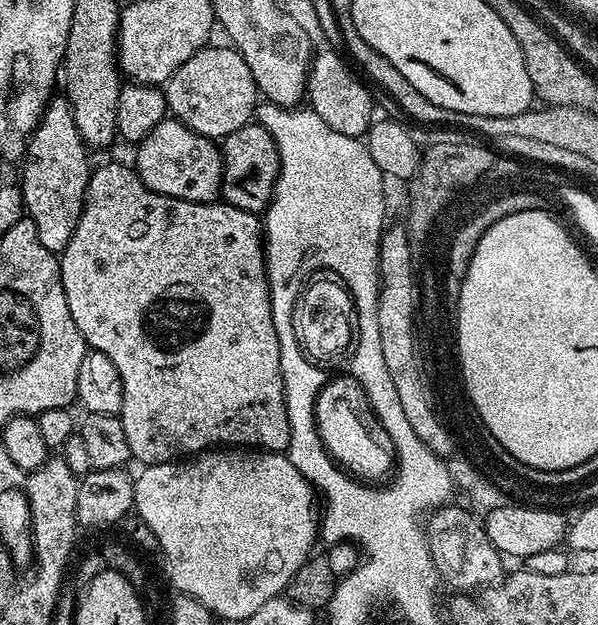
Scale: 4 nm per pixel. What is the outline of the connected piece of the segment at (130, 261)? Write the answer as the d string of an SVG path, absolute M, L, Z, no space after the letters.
M104 164L101 168L93 167L88 178L88 189L84 195L84 212L78 218L78 226L74 230L74 238L66 246L64 252L59 253L60 273L62 274L62 290L66 290L66 306L70 306L70 314L74 318L74 326L82 334L85 345L93 352L106 354L114 366L118 366L118 374L122 378L122 390L124 391L124 401L119 410L119 418L122 426L126 430L126 442L130 442L132 460L141 465L149 464L170 464L179 461L181 458L192 458L202 452L215 449L217 446L235 446L240 450L259 450L262 452L287 453L290 446L290 418L286 410L286 398L284 397L284 379L282 378L282 366L280 365L280 347L278 346L278 330L274 330L274 318L272 317L272 295L268 289L268 262L264 255L264 230L262 220L257 213L247 212L241 208L236 208L227 202L209 202L199 204L189 200L179 200L173 196L163 196L154 190L147 188L140 175L136 173L135 167L124 164Z

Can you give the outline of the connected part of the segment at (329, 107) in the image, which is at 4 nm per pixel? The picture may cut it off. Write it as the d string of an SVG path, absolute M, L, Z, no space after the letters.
M320 51L313 55L312 65L308 67L306 100L312 111L322 118L322 122L330 126L330 130L338 130L338 134L360 138L374 123L372 96L364 89L363 79L360 81L352 77L352 72L348 69L349 61L341 56L336 52Z

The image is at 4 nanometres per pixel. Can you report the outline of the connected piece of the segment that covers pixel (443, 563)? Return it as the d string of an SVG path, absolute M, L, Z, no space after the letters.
M452 507L437 508L427 517L426 535L430 558L436 567L437 577L443 583L445 580L450 587L456 588L452 590L457 593L472 594L495 585L505 575L505 561L502 553L490 542L483 523L467 507Z

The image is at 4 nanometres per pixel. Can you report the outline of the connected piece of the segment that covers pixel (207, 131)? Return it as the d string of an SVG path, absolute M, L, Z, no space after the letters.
M206 46L182 62L178 70L163 85L169 113L200 136L223 138L234 134L253 119L258 108L258 93L254 74L246 66L246 58L235 47Z

